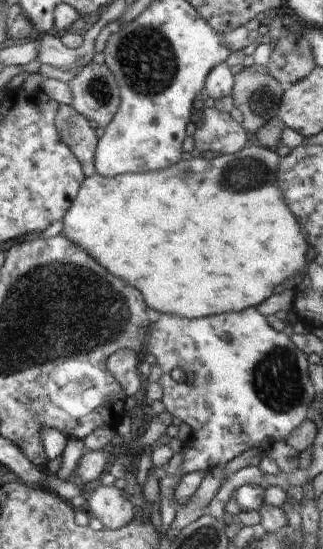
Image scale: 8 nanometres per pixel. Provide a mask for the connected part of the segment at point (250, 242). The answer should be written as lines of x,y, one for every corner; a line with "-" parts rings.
251,141
235,153
213,159
188,156
185,161
171,165
173,169
113,177
97,173
86,176
65,214
61,234
81,249
89,249
97,263
115,277
133,281
155,311
169,311
189,319
217,316
225,311
243,312
265,301
273,295
275,287
305,269
307,235
277,187
279,159
274,149
259,147

